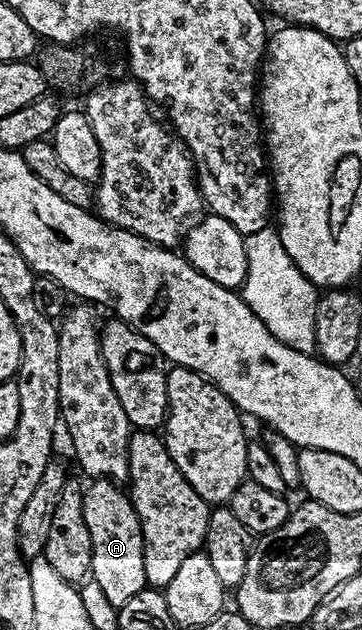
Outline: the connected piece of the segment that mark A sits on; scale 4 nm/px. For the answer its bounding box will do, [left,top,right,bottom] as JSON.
[83,478,148,609]

